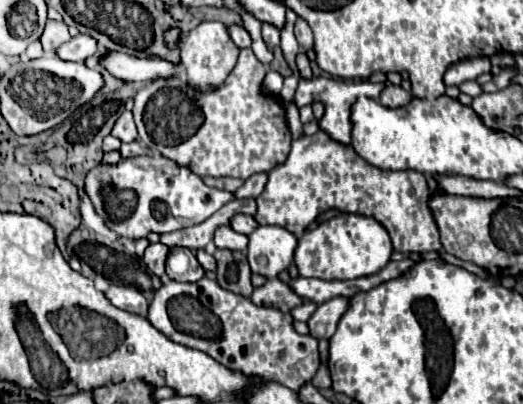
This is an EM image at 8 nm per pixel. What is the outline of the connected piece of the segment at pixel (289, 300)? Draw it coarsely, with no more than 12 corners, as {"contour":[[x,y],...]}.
{"contour":[[279,278],[255,288],[257,306],[291,312],[303,302],[293,288]]}

